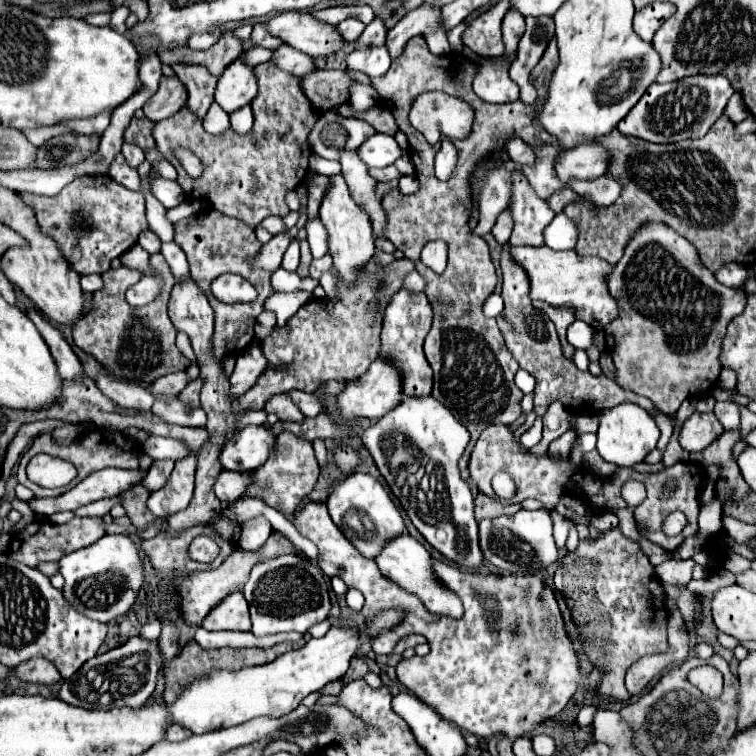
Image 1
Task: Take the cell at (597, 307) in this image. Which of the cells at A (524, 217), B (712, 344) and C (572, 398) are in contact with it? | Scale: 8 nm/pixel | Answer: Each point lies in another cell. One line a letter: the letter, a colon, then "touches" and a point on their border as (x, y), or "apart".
A: touches (527, 245)
B: touches (611, 297)
C: touches (523, 271)

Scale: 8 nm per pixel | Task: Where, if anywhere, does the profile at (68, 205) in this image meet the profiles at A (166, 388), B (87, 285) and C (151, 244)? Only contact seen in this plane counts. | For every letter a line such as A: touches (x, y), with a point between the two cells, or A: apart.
A: apart
B: touches (91, 273)
C: touches (140, 233)

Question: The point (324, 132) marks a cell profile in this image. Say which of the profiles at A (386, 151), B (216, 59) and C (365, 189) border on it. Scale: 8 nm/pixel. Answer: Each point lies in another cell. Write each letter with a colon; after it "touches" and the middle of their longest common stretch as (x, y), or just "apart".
A: touches (365, 140)
B: apart
C: touches (344, 151)

